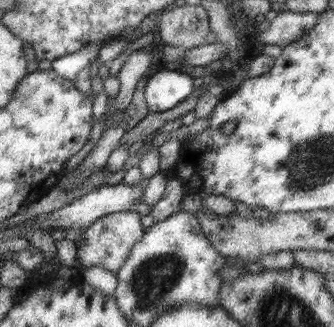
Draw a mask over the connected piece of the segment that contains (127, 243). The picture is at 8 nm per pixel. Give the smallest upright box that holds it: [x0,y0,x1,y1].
[76,211,144,275]

